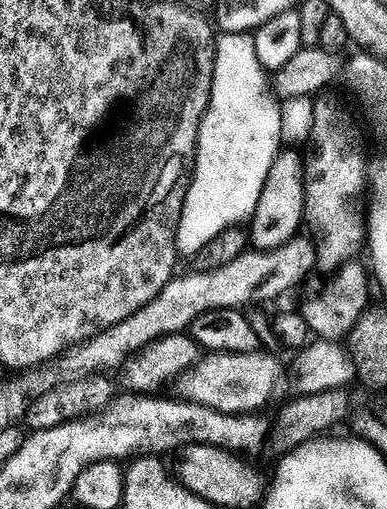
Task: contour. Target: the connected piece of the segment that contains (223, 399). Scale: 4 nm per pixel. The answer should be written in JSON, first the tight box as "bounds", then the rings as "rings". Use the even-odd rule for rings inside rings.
{"bounds":[195,350,283,415],"rings":[[[259,350],[247,355],[212,353],[208,357],[209,361],[200,363],[195,370],[199,382],[198,403],[233,415],[260,411],[259,408],[270,402],[283,378],[280,362],[275,357],[263,353]]]}

